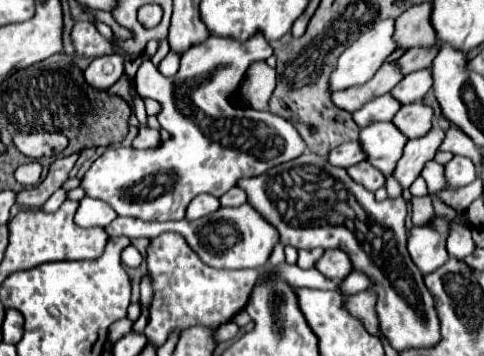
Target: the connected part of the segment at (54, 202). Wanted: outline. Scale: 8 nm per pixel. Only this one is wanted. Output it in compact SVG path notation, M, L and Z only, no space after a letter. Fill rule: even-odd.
M59 188L59 190L43 204L43 210L45 210L45 212L55 212L65 200L67 200L67 190L65 190L65 188Z

